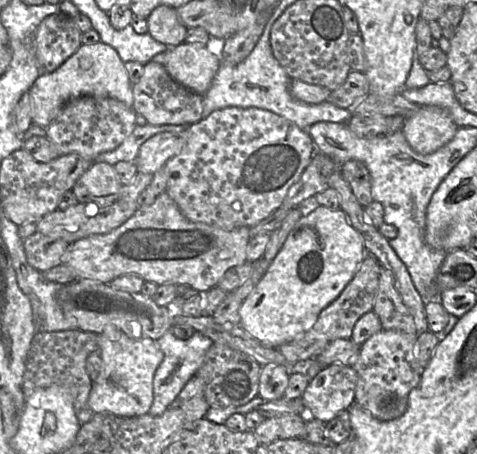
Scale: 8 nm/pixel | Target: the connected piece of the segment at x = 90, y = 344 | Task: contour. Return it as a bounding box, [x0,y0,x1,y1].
[22,329,99,425]

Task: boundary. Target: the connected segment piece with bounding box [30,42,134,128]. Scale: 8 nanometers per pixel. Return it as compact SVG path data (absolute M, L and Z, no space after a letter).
M102 42L81 45L59 68L40 74L30 89L33 124L47 128L69 100L81 96L114 98L133 108L132 84L117 51Z

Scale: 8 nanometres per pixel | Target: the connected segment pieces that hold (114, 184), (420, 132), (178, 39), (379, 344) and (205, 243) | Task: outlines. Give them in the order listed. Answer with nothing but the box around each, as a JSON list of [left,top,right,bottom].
[[71,161,122,207],[402,105,458,155],[146,5,187,47],[352,329,423,421],[62,191,249,292]]

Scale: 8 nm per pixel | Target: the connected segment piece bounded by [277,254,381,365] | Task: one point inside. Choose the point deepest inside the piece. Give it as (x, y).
(336, 321)

